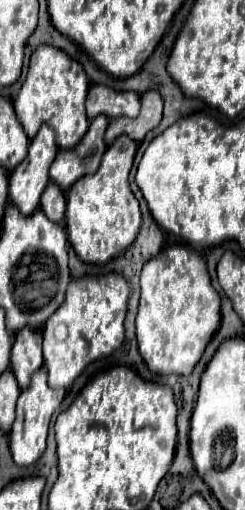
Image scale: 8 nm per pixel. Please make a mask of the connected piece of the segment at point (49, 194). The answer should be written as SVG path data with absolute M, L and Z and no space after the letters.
M50 182L50 184L46 186L46 192L42 192L40 208L44 210L44 214L46 214L50 220L54 220L54 222L62 222L62 220L64 220L66 196L64 196L62 188L58 188L58 184Z

